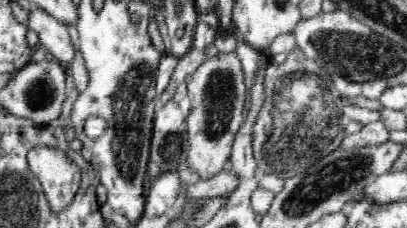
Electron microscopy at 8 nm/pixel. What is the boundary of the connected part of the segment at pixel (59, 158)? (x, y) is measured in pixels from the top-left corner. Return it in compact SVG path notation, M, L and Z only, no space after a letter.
M36 146L28 152L28 166L40 181L50 209L60 212L74 200L81 184L78 165L61 148Z

